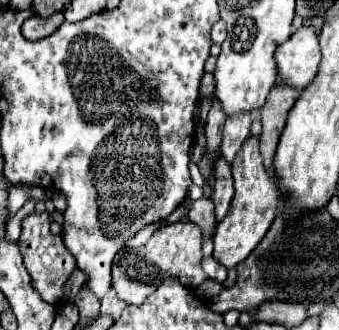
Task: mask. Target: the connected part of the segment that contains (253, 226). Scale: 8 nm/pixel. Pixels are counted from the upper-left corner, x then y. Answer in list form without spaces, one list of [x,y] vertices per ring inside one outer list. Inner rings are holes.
[[[255,135],[247,137],[235,161],[231,163],[231,169],[233,169],[233,181],[235,181],[235,195],[225,219],[217,225],[215,237],[213,237],[215,241],[213,257],[227,269],[237,267],[257,247],[257,243],[265,237],[267,229],[271,227],[277,213],[277,205],[279,205],[279,195],[277,195],[279,191],[273,179],[269,177],[269,173],[265,173],[265,165],[259,153],[259,137]]]

